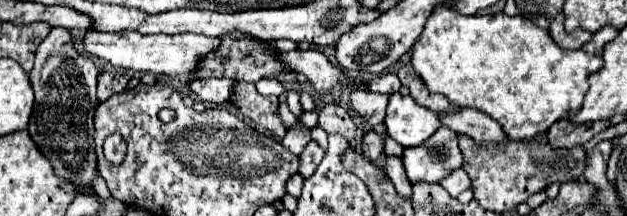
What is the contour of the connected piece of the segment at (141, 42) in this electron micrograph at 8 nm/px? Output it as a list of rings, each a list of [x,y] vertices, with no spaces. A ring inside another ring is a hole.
[[[89,30],[83,38],[85,52],[97,56],[99,60],[111,64],[113,68],[123,68],[123,70],[133,70],[133,72],[149,72],[149,74],[169,74],[169,76],[179,76],[187,74],[189,70],[197,68],[199,56],[215,50],[219,46],[219,38],[203,36],[203,34],[175,34],[175,36],[165,36],[165,34],[137,34],[137,32],[97,32]]]

